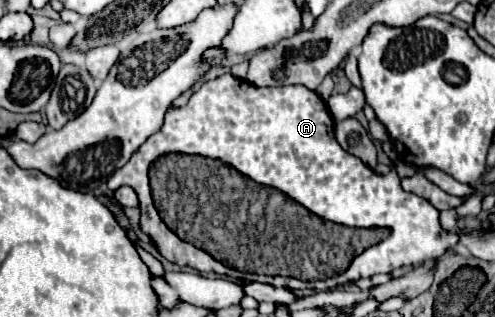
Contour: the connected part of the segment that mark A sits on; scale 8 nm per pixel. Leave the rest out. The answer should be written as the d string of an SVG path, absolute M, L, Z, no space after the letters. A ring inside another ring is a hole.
M223 74L215 80L205 82L187 102L187 106L183 108L169 108L165 114L165 124L163 128L153 134L135 154L133 158L119 168L107 182L109 188L117 190L121 186L131 186L137 196L139 196L139 206L141 206L141 230L155 242L159 254L163 258L167 258L169 262L175 262L179 266L189 266L201 272L217 272L223 276L229 276L233 280L245 280L245 282L267 282L273 286L283 286L283 288L291 288L291 290L316 290L326 291L351 282L351 280L359 280L359 278L367 278L373 274L381 274L381 272L393 272L401 266L409 266L409 264L419 264L425 260L435 260L437 256L441 256L445 250L451 250L457 246L457 234L455 232L443 232L441 224L439 224L439 212L423 198L405 192L401 188L401 180L397 176L395 170L391 170L387 176L375 174L369 166L365 166L359 158L351 156L349 152L345 152L339 142L335 140L333 134L333 118L327 110L327 104L323 106L323 98L317 96L317 92L305 88L305 86L277 86L277 88L257 88L245 80L239 80L231 74ZM165 154L197 154L197 156L205 156L205 158L217 158L223 160L227 164L231 164L233 168L237 168L241 174L249 176L251 180L259 182L259 184L267 184L273 186L277 190L281 190L283 194L287 194L289 198L293 198L295 202L299 202L301 206L305 206L307 210L311 210L313 214L317 214L319 218L325 220L333 220L337 224L343 226L357 226L357 228L387 228L389 236L385 240L381 240L375 246L369 246L361 256L356 256L349 268L337 276L327 278L325 280L315 280L313 282L297 280L297 278L283 278L283 276L257 276L257 274L245 274L239 270L233 270L229 266L223 266L221 262L217 262L211 254L207 254L205 250L181 240L175 232L171 232L165 222L161 220L161 216L157 214L155 206L153 206L153 198L151 198L151 188L149 188L149 168L151 164Z

